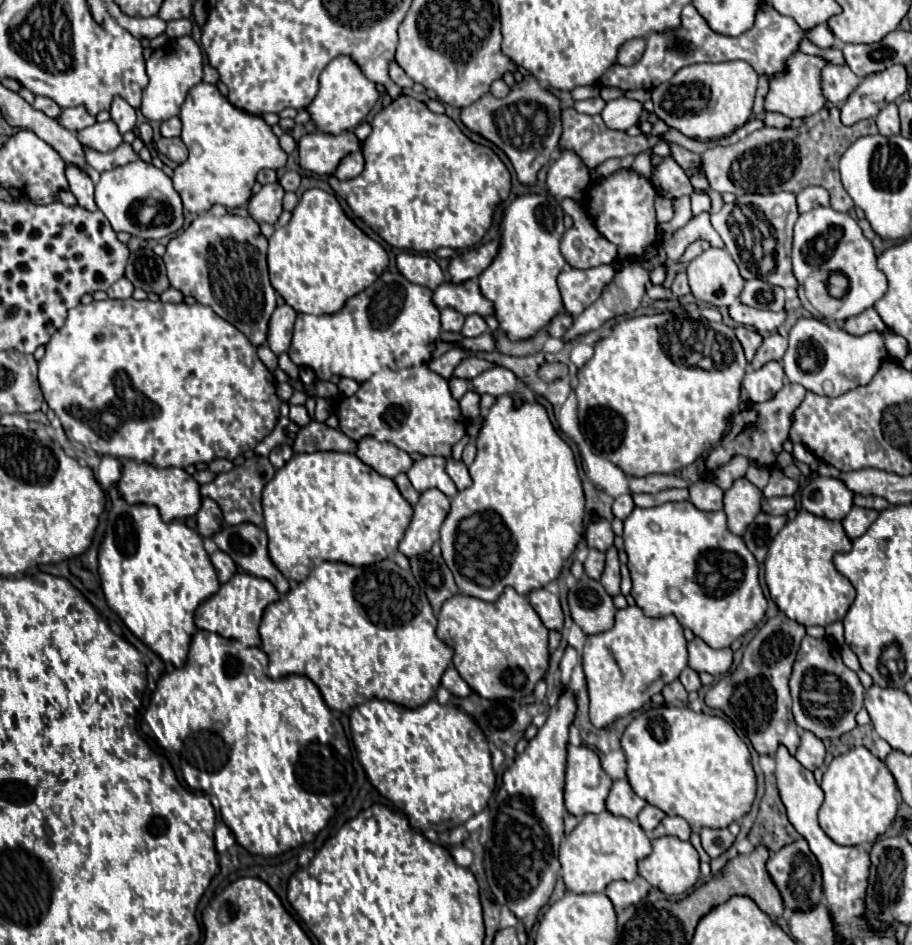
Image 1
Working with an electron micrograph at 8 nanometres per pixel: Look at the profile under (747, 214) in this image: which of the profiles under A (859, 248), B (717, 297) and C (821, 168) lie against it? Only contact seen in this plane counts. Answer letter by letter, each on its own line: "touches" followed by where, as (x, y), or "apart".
A: touches (791, 250)
B: touches (735, 263)
C: touches (767, 193)

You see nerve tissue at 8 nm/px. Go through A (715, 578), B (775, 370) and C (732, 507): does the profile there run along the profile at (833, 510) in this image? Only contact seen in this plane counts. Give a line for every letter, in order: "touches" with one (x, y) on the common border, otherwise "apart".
A: apart
B: apart
C: apart

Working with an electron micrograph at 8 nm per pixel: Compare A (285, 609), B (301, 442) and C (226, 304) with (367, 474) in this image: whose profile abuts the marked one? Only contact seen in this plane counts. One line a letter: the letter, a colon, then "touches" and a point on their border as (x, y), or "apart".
A: touches (343, 563)
B: touches (324, 450)
C: apart

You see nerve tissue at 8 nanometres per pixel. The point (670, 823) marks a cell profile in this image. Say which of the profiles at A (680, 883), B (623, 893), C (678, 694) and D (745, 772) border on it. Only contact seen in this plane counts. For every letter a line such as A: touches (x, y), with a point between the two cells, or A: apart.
A: touches (671, 835)
B: apart
C: apart
D: touches (684, 818)

